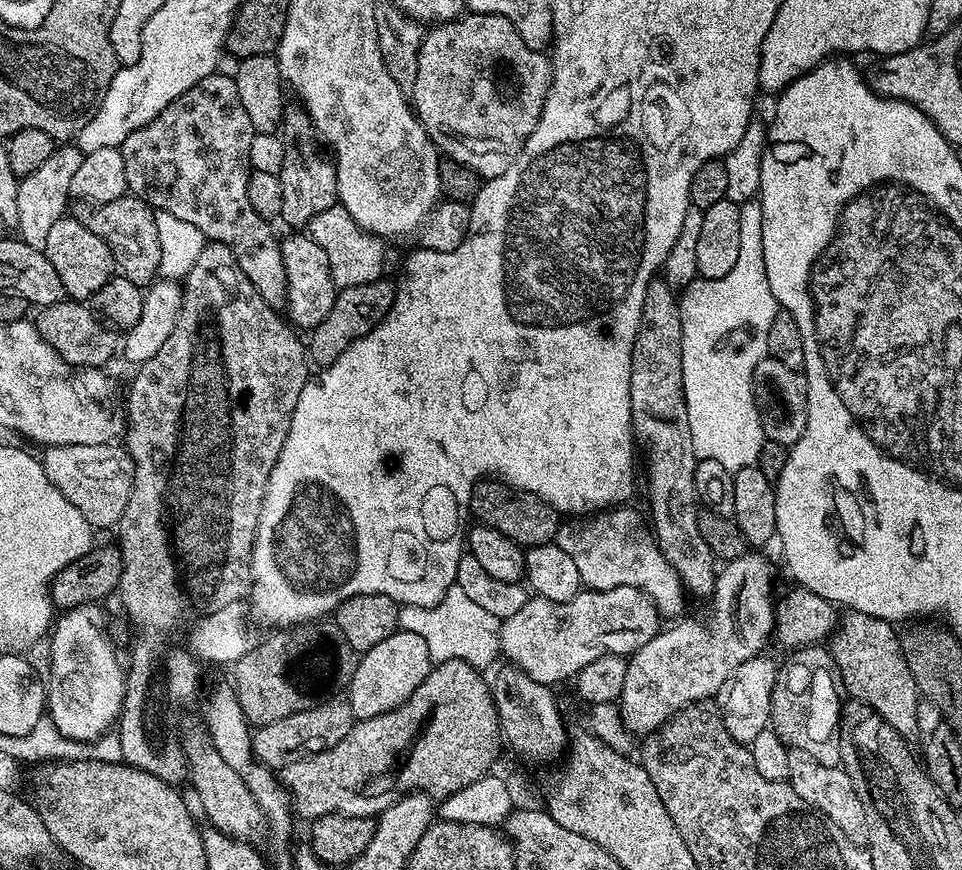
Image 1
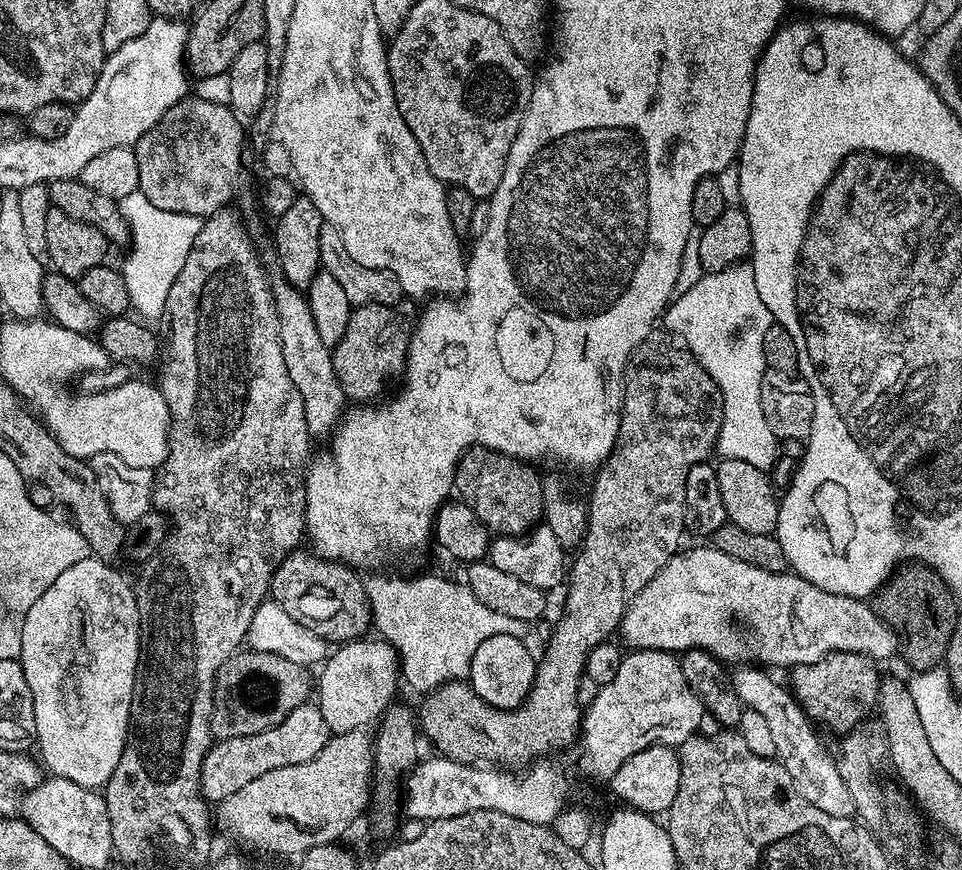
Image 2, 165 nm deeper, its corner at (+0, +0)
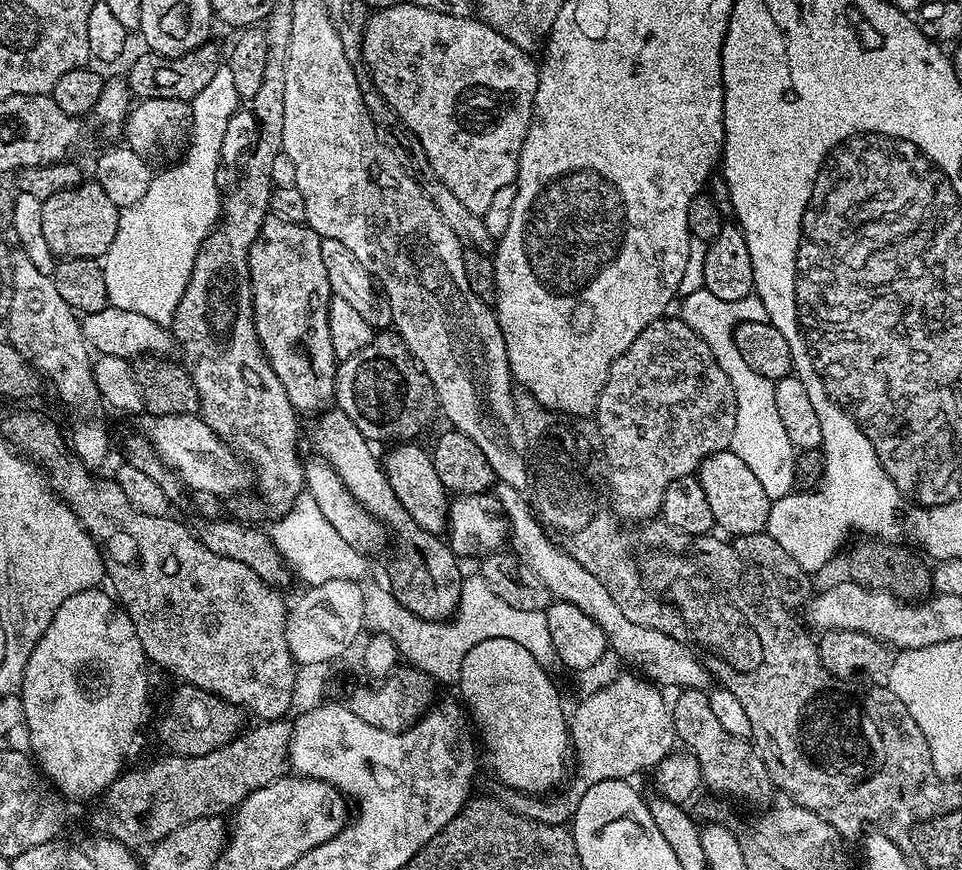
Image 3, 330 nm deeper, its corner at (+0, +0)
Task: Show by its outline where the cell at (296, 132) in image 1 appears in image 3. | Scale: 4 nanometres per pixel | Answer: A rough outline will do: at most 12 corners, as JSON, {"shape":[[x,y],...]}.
{"shape":[[269,215],[248,255],[258,342],[300,414],[336,398],[321,239]]}

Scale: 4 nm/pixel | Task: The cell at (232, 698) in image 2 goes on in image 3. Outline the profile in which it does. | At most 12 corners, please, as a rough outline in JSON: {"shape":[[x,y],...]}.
{"shape":[[181,683],[156,724],[178,756],[241,735],[245,709]]}

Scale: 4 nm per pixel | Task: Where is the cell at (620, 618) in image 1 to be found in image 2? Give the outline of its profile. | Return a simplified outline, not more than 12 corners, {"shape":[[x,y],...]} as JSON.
{"shape":[[711,546],[629,602],[629,649],[785,670],[897,655],[871,603]]}

